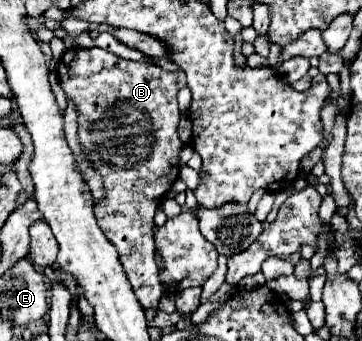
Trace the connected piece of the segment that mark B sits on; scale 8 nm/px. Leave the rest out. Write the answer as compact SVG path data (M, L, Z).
M73 47L59 59L57 75L67 97L79 107L79 141L83 153L105 181L107 197L95 203L95 219L105 237L115 245L139 303L145 309L157 309L163 287L159 285L159 269L155 263L153 215L165 199L163 193L167 193L179 177L179 151L183 143L177 137L177 91L187 83L185 73L181 69L165 71L151 63L127 61L99 47Z

